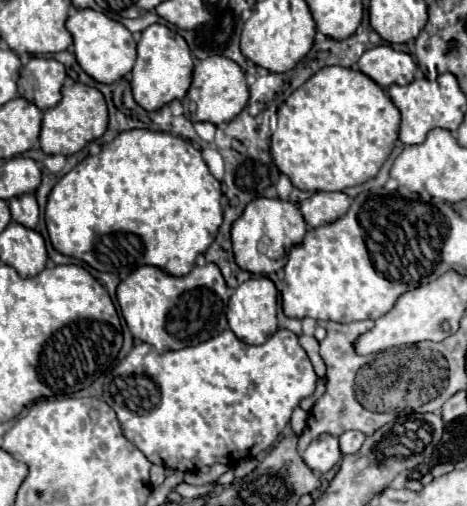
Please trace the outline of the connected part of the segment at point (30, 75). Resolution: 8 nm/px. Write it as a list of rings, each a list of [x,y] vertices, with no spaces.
[[[32,57],[22,69],[18,79],[18,95],[38,105],[38,109],[50,109],[60,101],[60,87],[66,79],[66,69],[56,59]]]

